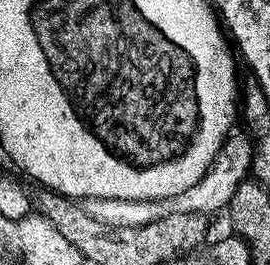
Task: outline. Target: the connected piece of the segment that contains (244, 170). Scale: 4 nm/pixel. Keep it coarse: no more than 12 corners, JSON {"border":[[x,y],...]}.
{"border":[[231,133],[208,172],[177,198],[85,199],[92,220],[143,226],[166,214],[225,211],[254,147]]}

